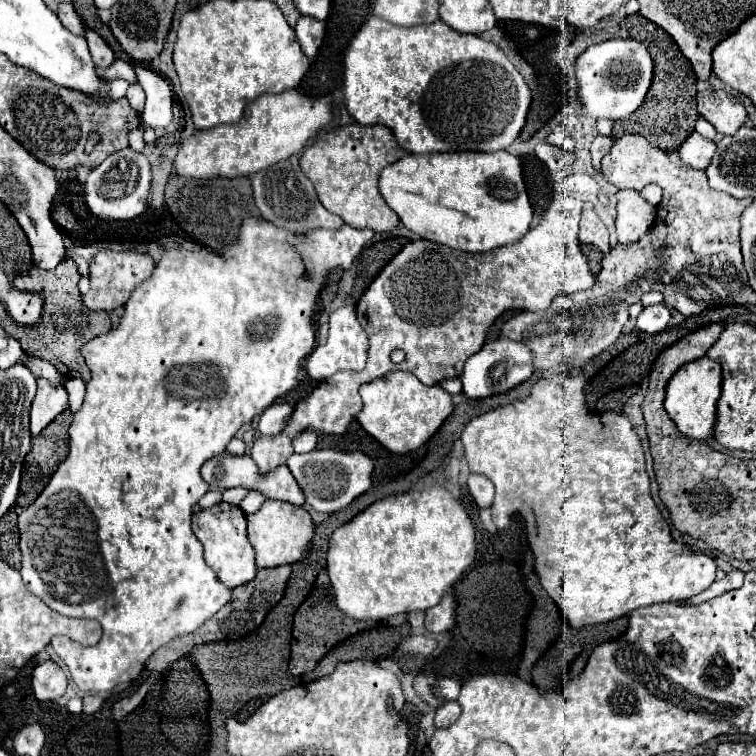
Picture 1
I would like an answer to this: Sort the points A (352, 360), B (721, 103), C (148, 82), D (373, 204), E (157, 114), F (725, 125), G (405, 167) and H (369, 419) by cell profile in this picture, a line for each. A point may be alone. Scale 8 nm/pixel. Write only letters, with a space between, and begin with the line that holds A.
A
B F
C E
D
G
H

